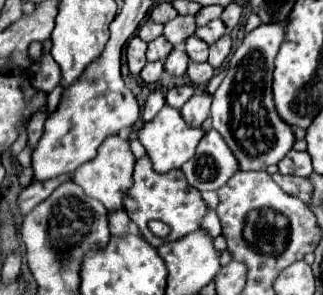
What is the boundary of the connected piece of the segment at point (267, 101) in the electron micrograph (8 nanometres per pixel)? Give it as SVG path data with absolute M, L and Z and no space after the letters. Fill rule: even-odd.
M288 19L280 23L262 23L246 33L240 47L228 61L228 73L212 99L212 127L224 137L234 153L240 171L262 171L276 165L294 145L294 131L276 117L272 101L274 57L284 41Z

